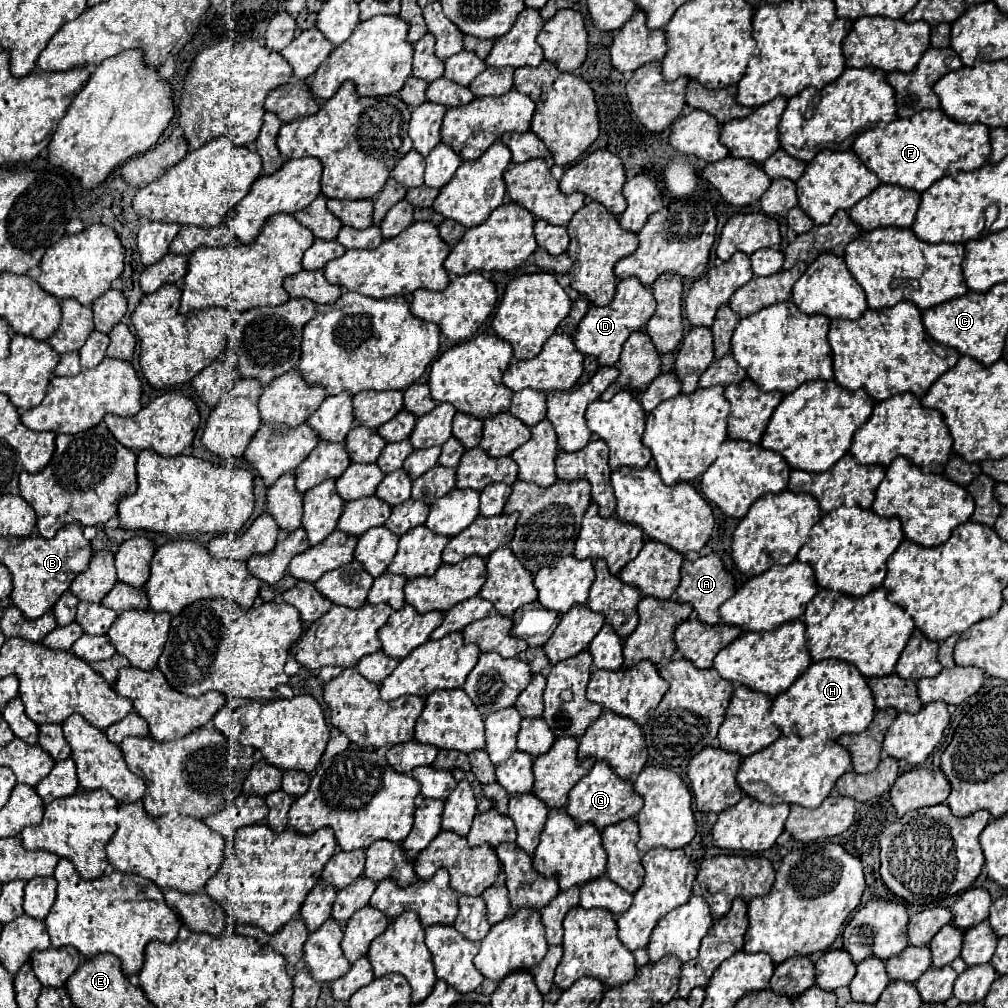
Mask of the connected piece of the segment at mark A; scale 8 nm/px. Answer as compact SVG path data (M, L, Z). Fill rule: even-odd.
M710 552L708 556L700 556L694 562L684 562L682 564L682 580L676 590L676 600L690 602L698 614L698 618L706 624L716 624L718 622L718 608L724 600L728 600L736 592L734 586L734 576L724 568L722 558L716 552Z

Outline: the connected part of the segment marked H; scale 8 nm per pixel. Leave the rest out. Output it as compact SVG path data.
M842 660L812 662L810 668L772 702L772 720L782 734L826 736L838 740L842 734L862 732L874 718L874 696L860 670Z

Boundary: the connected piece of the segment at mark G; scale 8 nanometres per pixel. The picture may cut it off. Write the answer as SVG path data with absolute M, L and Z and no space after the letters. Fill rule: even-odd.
M598 760L594 768L570 790L566 810L576 822L594 822L598 830L604 830L614 822L634 818L642 806L644 806L644 798L634 790L634 784L612 772L608 762Z

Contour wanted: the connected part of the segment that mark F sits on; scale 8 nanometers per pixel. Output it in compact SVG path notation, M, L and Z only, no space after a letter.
M922 110L910 118L900 118L890 124L878 124L860 134L852 146L858 158L884 184L894 184L924 192L942 176L958 170L976 170L990 158L990 128L982 122L962 124L952 120L944 110Z

